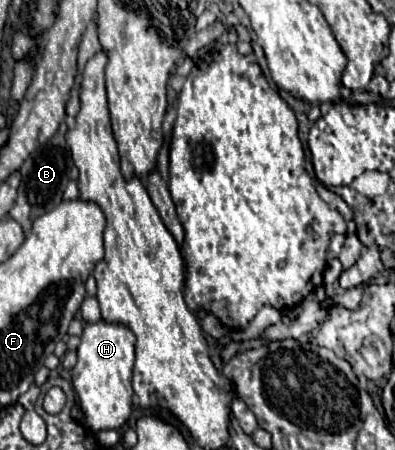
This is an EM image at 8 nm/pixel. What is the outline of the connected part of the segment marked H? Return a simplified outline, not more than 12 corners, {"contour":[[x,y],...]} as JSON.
{"contour":[[85,324],[73,388],[93,432],[131,416],[135,334]]}

